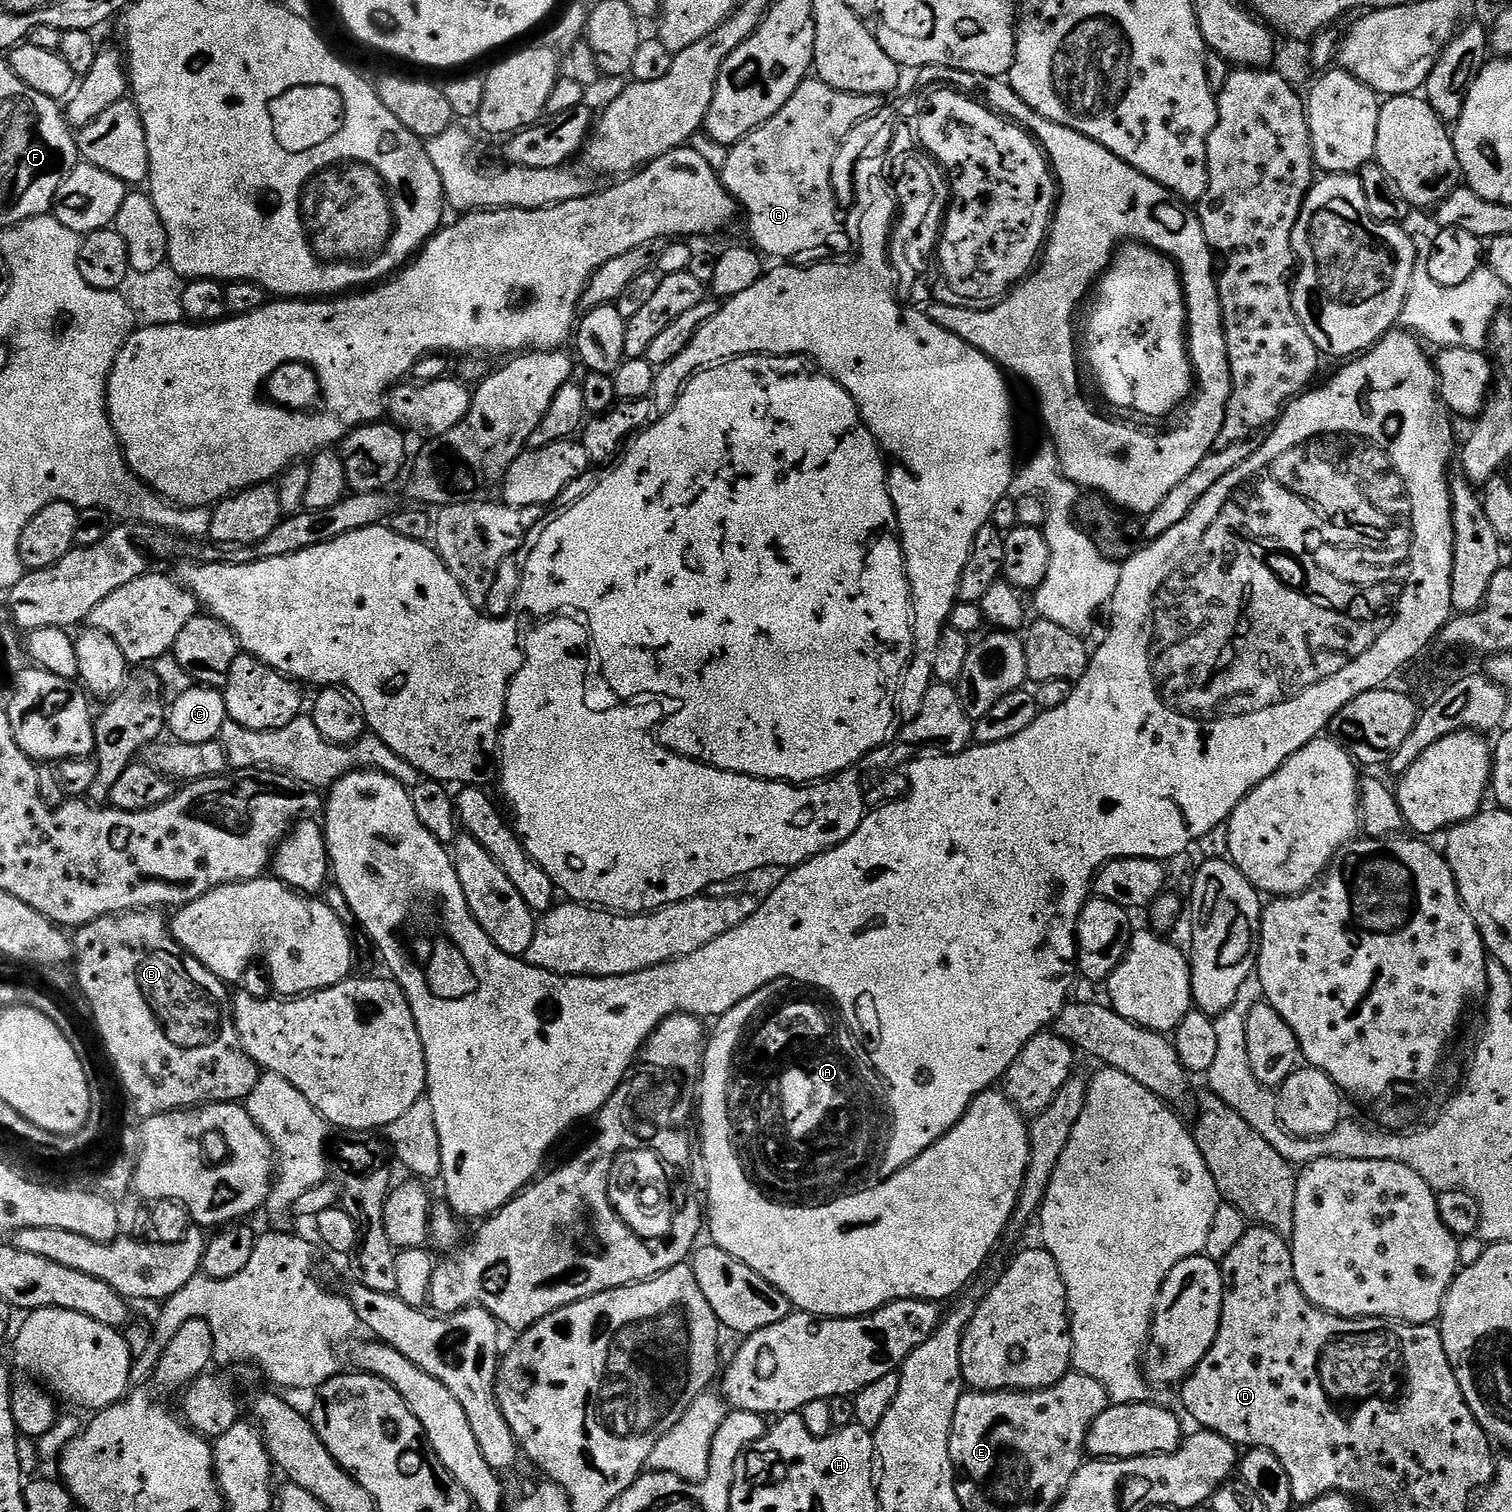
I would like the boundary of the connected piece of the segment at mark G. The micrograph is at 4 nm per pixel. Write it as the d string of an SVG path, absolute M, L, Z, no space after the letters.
M809 78L802 81L798 90L794 90L790 102L786 102L786 106L782 106L774 118L728 148L726 166L719 169L720 178L724 181L724 189L736 200L743 215L744 212L748 215L748 236L753 240L749 241L765 257L777 256L780 259L777 261L792 266L807 266L849 255L848 236L836 217L838 207L831 186L834 158L851 128L882 110L885 105L885 97L878 94L850 94L834 90L834 86L819 78Z

